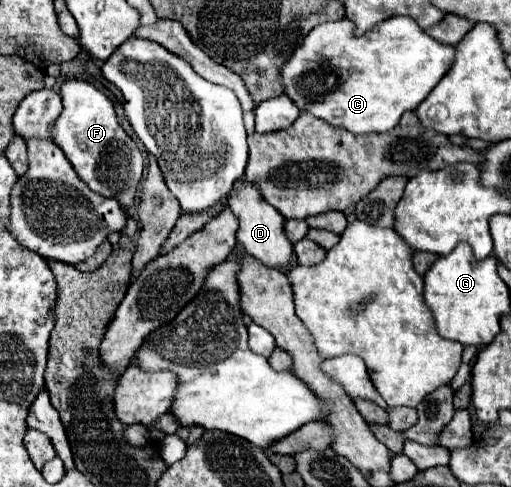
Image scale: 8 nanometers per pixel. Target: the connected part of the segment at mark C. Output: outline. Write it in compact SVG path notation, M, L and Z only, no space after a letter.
M409 16L389 18L363 36L355 36L353 22L343 18L337 22L315 26L315 30L307 34L303 44L287 60L281 76L285 94L301 108L301 112L311 112L317 118L323 118L335 126L343 126L353 134L381 134L393 130L399 124L403 112L415 110L423 102L423 98L427 98L437 82L451 70L453 58L455 46L437 42Z

